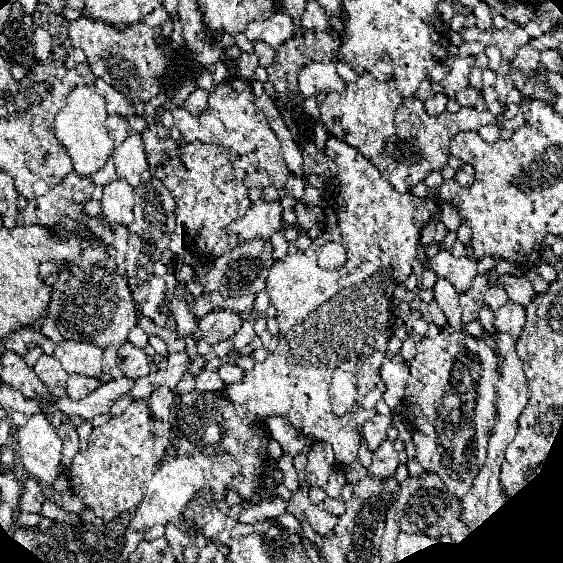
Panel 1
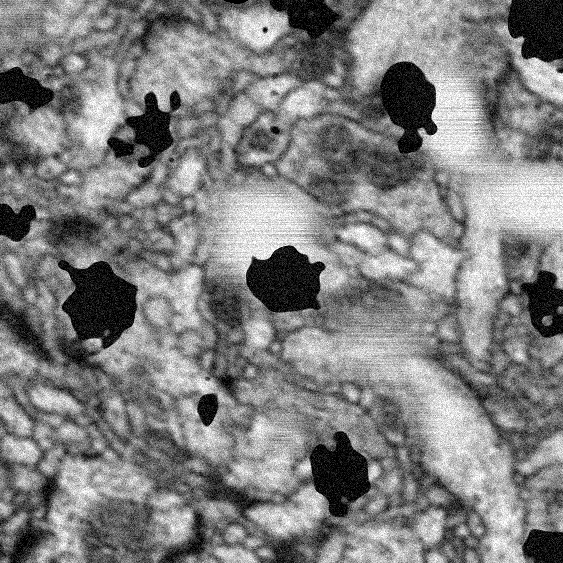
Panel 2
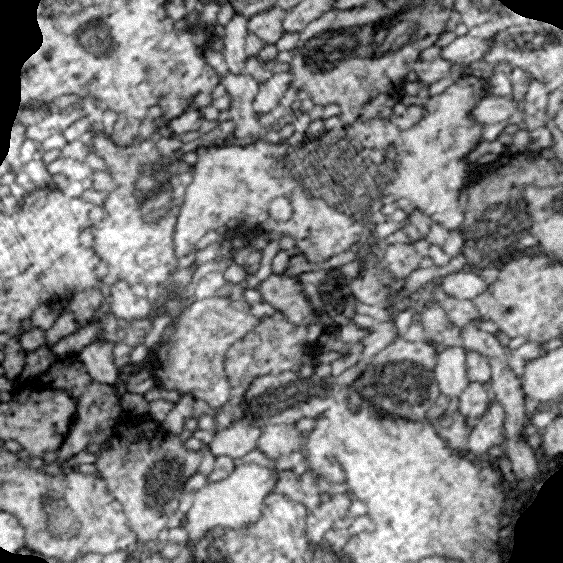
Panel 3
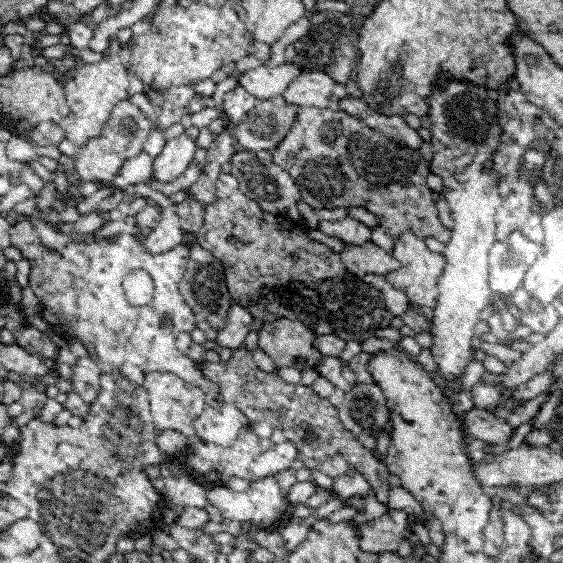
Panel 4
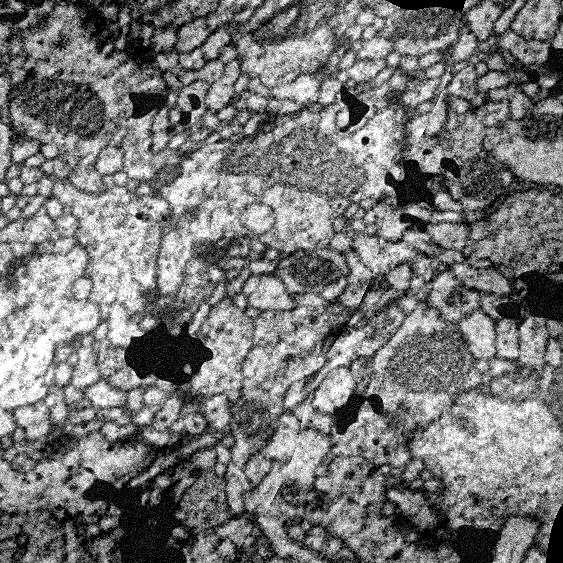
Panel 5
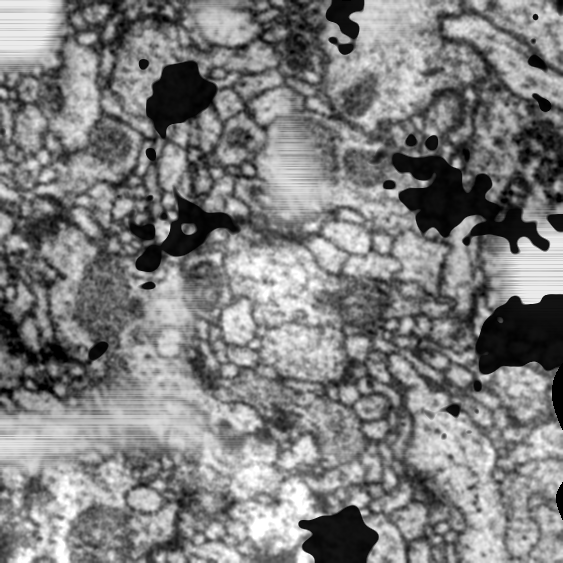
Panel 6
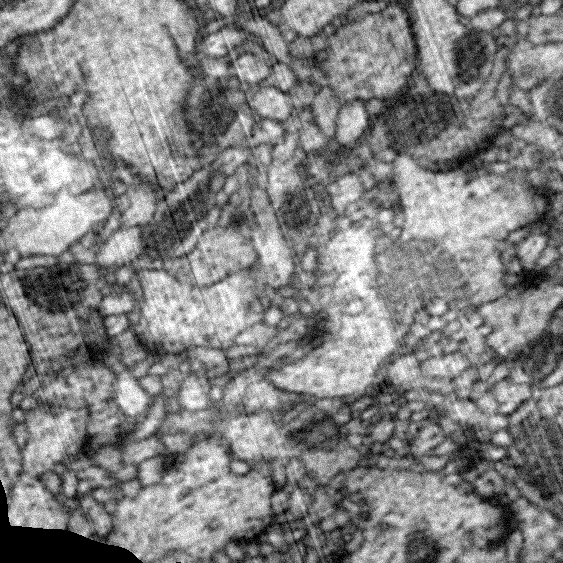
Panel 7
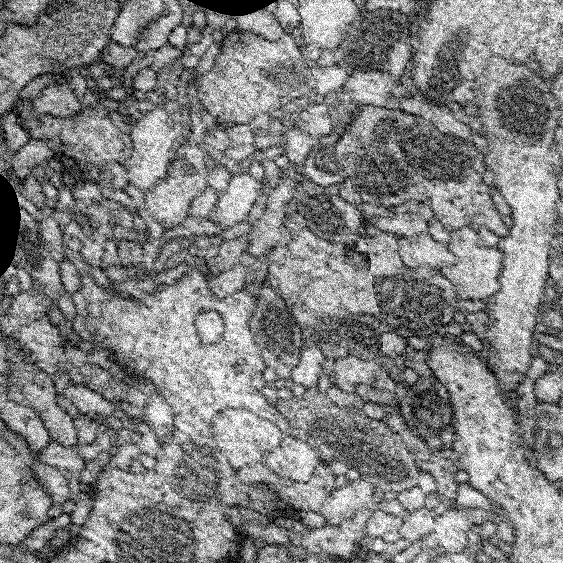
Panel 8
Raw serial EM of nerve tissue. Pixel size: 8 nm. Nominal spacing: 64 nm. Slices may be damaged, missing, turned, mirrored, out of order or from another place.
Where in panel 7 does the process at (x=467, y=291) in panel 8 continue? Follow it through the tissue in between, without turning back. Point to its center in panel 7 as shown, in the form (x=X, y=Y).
(x=48, y=230)

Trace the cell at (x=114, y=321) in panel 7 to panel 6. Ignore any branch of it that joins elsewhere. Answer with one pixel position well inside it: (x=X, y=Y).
(x=377, y=365)

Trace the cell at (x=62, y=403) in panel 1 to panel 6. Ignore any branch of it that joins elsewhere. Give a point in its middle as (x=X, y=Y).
(x=211, y=127)

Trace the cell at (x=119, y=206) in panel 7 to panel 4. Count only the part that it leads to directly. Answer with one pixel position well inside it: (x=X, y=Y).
(x=350, y=230)

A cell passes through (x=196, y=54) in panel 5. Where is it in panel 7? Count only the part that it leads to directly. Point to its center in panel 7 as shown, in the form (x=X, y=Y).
(x=488, y=405)

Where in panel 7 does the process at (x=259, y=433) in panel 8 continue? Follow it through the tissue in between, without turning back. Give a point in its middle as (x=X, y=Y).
(x=261, y=422)

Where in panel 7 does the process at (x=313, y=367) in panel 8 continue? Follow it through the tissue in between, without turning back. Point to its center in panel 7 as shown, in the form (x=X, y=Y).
(x=276, y=258)

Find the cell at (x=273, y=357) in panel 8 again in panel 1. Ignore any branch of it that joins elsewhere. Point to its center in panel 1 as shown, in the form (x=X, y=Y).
(x=244, y=269)

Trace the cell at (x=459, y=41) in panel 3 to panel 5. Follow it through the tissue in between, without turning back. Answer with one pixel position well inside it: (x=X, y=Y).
(x=378, y=47)

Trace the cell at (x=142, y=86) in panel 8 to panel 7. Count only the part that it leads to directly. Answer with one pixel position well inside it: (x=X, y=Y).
(x=485, y=22)

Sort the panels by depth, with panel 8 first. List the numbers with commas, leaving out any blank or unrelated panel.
8, 4, 2, 6, 5, 1, 3, 7

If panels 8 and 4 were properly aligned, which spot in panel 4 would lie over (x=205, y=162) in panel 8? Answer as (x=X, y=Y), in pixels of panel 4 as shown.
(x=140, y=122)

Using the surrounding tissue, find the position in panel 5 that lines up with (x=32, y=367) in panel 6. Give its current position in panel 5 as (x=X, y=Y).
(x=263, y=81)

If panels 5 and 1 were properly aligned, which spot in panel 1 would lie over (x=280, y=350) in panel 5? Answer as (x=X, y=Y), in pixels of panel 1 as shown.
(x=210, y=190)

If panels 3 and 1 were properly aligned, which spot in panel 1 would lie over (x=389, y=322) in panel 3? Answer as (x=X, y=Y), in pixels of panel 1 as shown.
(x=153, y=321)

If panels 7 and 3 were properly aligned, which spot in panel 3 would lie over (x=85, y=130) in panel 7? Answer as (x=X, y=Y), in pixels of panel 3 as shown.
(x=330, y=489)

